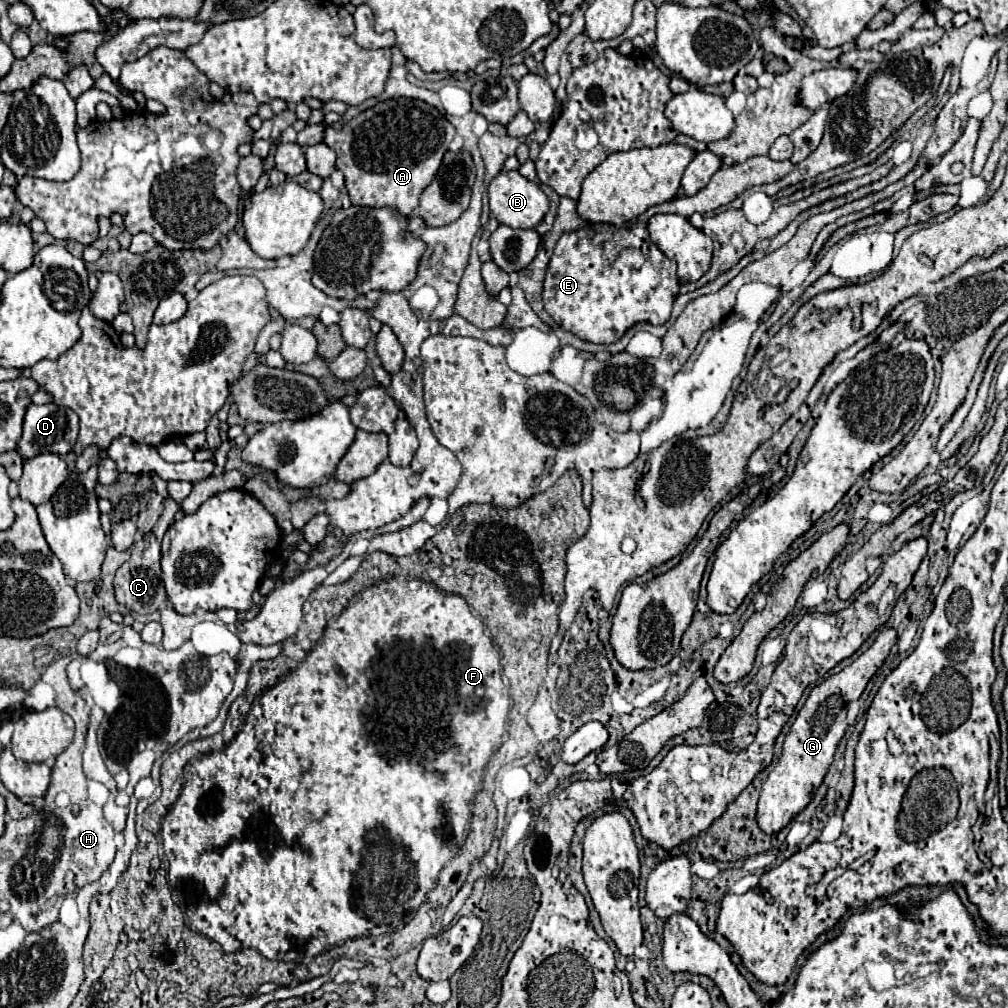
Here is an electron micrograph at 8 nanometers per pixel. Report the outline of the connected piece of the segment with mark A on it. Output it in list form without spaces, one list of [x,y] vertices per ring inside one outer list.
[[[391,98],[363,110],[341,130],[327,128],[325,142],[337,152],[337,170],[345,176],[353,206],[393,208],[409,216],[419,204],[421,190],[435,178],[453,134],[453,124],[437,114],[437,108],[413,98]]]

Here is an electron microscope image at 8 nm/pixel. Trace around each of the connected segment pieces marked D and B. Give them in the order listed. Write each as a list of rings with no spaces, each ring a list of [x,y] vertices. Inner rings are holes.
[[[29,404],[27,412],[25,412],[25,420],[23,420],[23,434],[17,442],[17,452],[23,460],[35,458],[39,454],[51,452],[51,454],[67,454],[71,450],[71,446],[75,444],[79,432],[79,418],[71,408],[63,408],[63,406],[55,406],[55,404],[45,404],[45,406],[35,406]]]
[[[501,170],[489,184],[489,206],[491,214],[499,220],[499,224],[511,228],[535,228],[549,210],[547,194],[527,178],[523,178],[517,170]]]

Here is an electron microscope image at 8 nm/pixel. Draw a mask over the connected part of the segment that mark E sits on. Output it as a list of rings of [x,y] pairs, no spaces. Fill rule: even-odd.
[[[635,220],[625,222],[621,228],[615,228],[613,224],[585,224],[559,238],[545,274],[543,304],[563,330],[593,344],[613,344],[639,322],[661,326],[669,320],[673,300],[679,294],[679,278],[675,270],[675,262],[651,242],[645,224]]]

